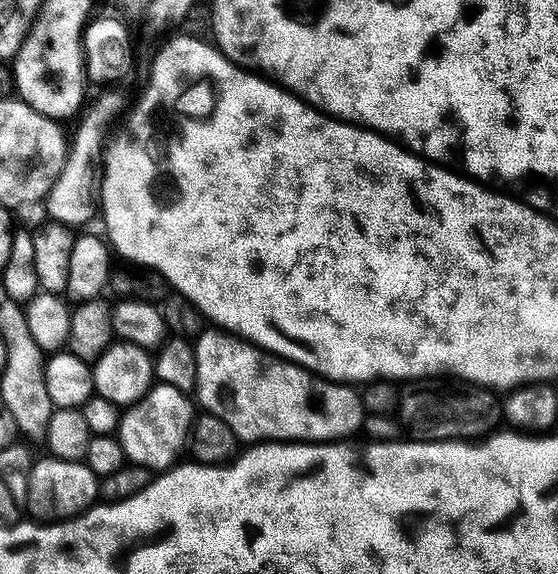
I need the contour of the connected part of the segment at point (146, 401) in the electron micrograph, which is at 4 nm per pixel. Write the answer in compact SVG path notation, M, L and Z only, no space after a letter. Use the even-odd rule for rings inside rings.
M153 383L146 395L131 405L120 417L118 439L124 447L125 457L143 468L167 470L173 467L181 459L180 451L183 448L185 451L190 440L194 419L191 403L193 404L193 401L174 386Z

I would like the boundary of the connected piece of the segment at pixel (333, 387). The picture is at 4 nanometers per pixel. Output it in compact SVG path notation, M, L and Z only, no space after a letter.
M205 330L200 333L199 336L196 337L194 341L194 347L196 350L196 365L198 366L198 374L196 375L196 391L194 393L195 399L198 401L200 399L200 404L205 413L210 416L217 416L218 418L222 418L222 422L226 422L226 426L230 426L230 430L234 430L234 434L236 435L237 441L240 442L340 442L343 441L345 438L352 438L352 435L355 434L357 431L358 433L361 431L364 419L366 417L366 407L365 401L362 399L361 393L356 393L354 389L355 387L349 386L347 383L344 382L337 382L334 380L325 380L322 376L317 376L315 372L308 371L307 368L303 368L301 364L295 364L292 360L285 360L283 356L278 356L274 352L266 352L263 348L256 347L255 344L233 334L230 332L225 332L223 330Z

